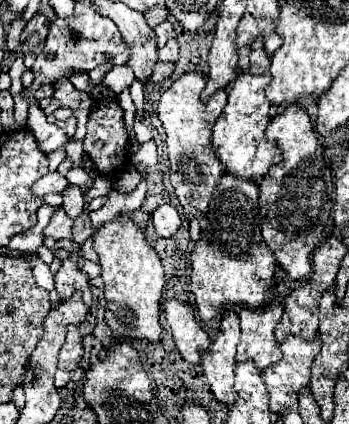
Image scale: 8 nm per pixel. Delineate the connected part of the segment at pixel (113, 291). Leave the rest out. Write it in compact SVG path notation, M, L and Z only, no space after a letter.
M127 214L107 222L99 228L93 240L93 248L99 254L101 276L105 282L105 320L119 340L145 340L157 344L161 340L161 296L167 284L163 264L155 250L147 244L143 232L131 222Z

